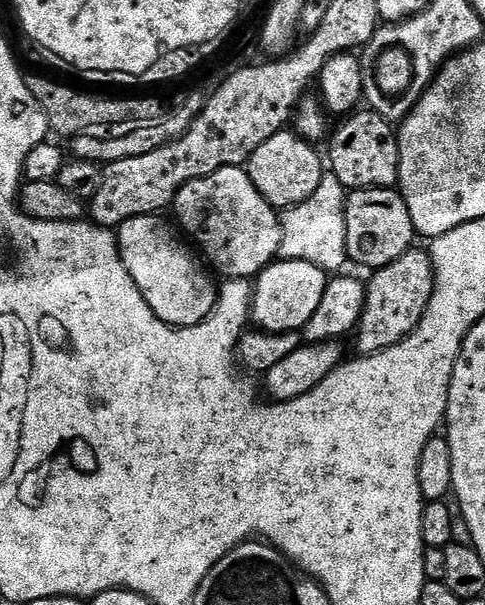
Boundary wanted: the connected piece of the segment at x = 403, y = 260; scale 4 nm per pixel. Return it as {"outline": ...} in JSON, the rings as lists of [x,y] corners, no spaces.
{"outline":[[[410,250],[395,262],[376,269],[370,276],[373,277],[367,280],[361,320],[355,329],[356,351],[362,356],[370,356],[373,352],[381,352],[399,343],[417,327],[425,303],[433,292],[433,261],[428,251]]]}

